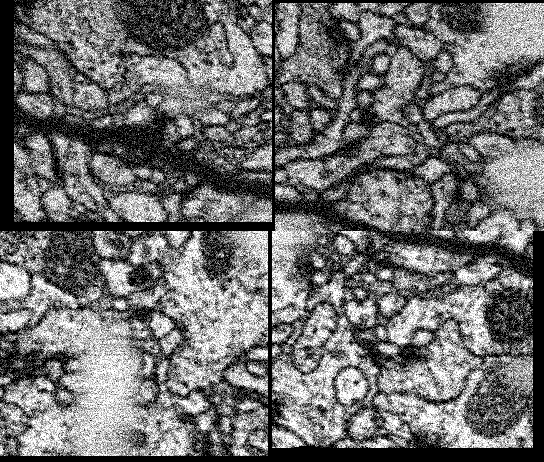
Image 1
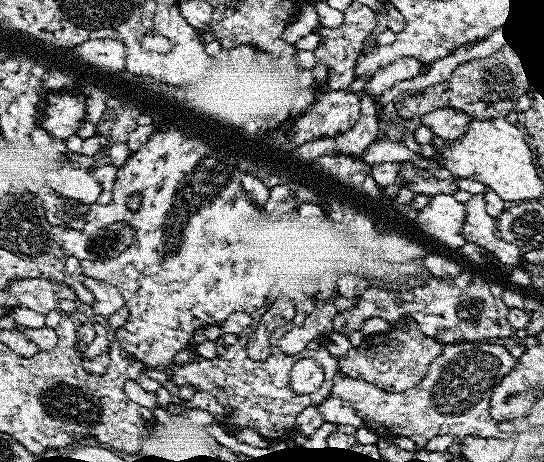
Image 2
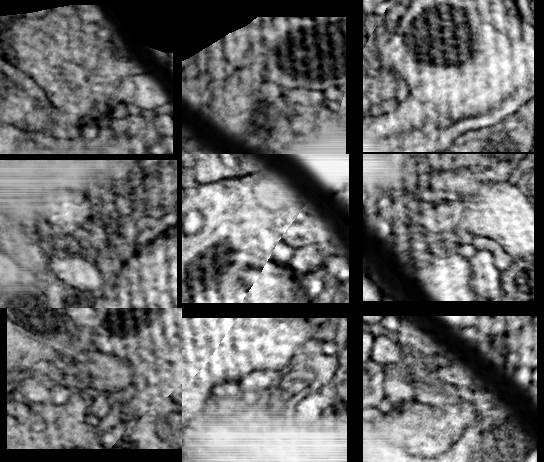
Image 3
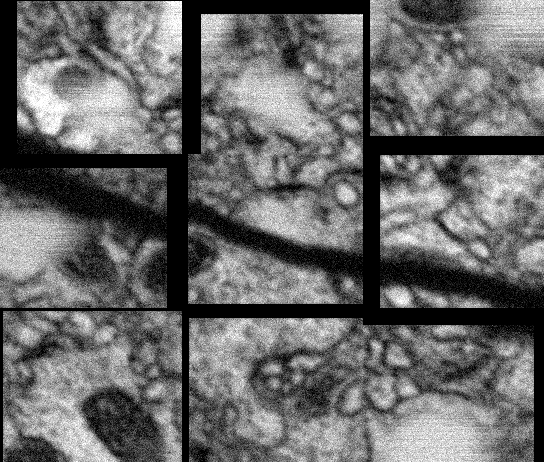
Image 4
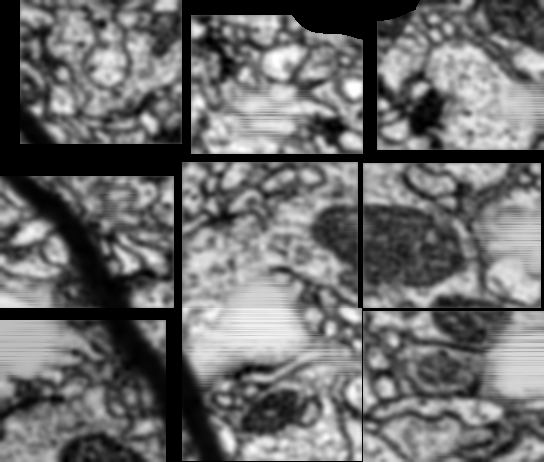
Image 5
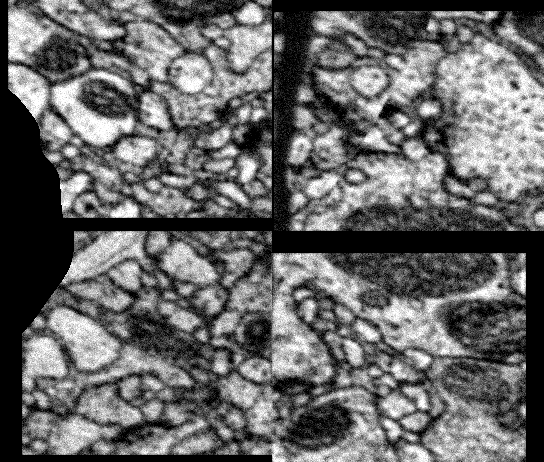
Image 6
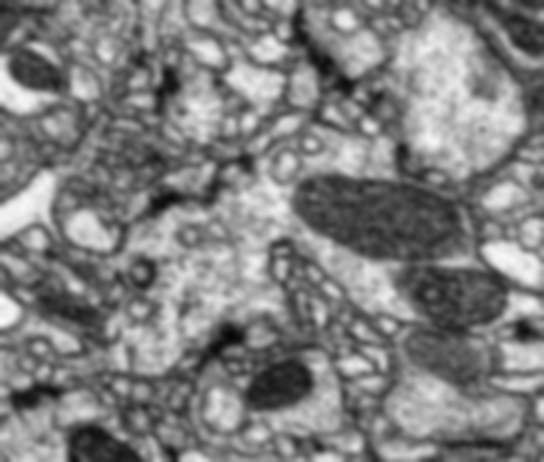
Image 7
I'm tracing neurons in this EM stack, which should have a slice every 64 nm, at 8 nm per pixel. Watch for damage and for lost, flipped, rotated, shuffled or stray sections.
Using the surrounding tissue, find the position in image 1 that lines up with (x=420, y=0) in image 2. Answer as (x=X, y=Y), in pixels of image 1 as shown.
(x=466, y=35)

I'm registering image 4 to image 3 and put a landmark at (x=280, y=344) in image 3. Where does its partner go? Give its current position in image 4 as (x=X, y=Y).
(x=325, y=329)

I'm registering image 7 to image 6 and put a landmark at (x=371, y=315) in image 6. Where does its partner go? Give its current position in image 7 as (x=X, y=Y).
(x=342, y=276)

